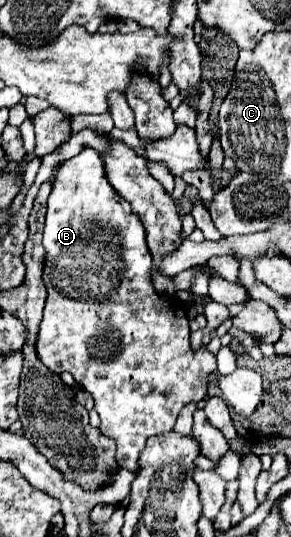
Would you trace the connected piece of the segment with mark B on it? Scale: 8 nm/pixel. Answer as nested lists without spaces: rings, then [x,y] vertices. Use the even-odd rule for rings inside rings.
[[[84,148],[78,156],[66,160],[60,166],[60,172],[54,180],[52,186],[52,194],[48,198],[48,214],[46,214],[46,228],[44,228],[44,240],[42,240],[44,252],[46,252],[46,272],[44,272],[44,280],[46,280],[46,290],[48,290],[48,298],[46,298],[46,308],[44,308],[44,318],[40,324],[40,332],[38,332],[38,342],[36,342],[36,354],[42,360],[44,366],[48,366],[52,372],[60,374],[60,372],[70,372],[74,376],[74,380],[92,394],[94,402],[96,402],[96,412],[100,414],[100,432],[104,436],[110,436],[116,440],[116,460],[122,468],[128,470],[136,470],[138,468],[138,456],[146,444],[146,438],[154,436],[154,434],[164,434],[170,432],[174,428],[174,422],[178,418],[178,412],[182,410],[184,404],[188,402],[200,402],[206,396],[206,388],[208,388],[208,374],[216,372],[216,358],[214,354],[210,354],[206,348],[202,350],[192,350],[190,348],[190,328],[188,328],[188,318],[186,318],[186,306],[174,298],[160,298],[158,292],[154,290],[152,282],[150,282],[150,266],[152,266],[152,256],[148,252],[146,246],[146,236],[144,236],[144,226],[140,222],[140,218],[130,210],[130,202],[124,200],[108,182],[106,178],[106,168],[104,168],[104,160],[100,156],[100,152],[92,150],[92,148]]]

